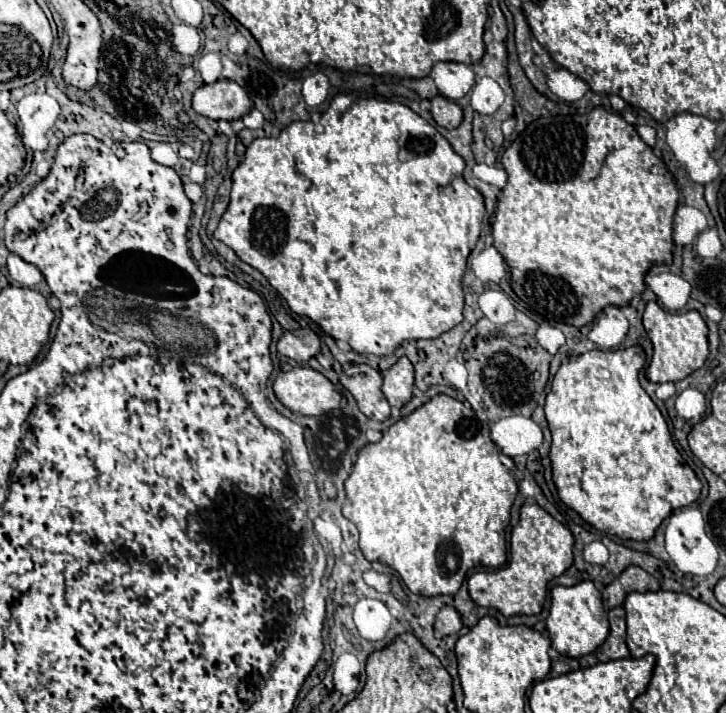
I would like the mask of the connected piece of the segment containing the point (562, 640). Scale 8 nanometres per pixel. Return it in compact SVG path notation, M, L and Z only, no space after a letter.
M585 580L571 588L555 586L551 590L551 610L547 616L547 632L553 648L561 656L579 658L591 654L597 646L601 646L609 634L609 620L601 602L601 594L593 582Z

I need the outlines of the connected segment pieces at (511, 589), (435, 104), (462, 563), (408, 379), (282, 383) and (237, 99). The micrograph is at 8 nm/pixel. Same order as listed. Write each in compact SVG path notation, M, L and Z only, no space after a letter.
M525 502L521 520L511 532L511 560L495 572L477 572L469 578L469 594L475 604L497 608L503 616L539 614L551 578L561 576L573 564L575 538L569 528L549 516L539 504Z
M435 96L431 98L431 114L433 114L433 120L447 128L447 130L453 130L461 124L463 120L463 110L457 102L445 98L445 96Z
M435 396L429 402L425 402L421 408L417 408L413 414L401 418L397 424L393 424L385 436L381 438L381 442L377 444L367 444L365 448L361 448L359 458L355 462L355 470L353 474L345 480L345 492L347 492L347 500L343 504L343 516L347 520L351 520L357 530L359 530L359 548L363 552L363 556L369 562L381 562L385 566L389 566L393 572L399 574L399 578L403 580L403 584L419 596L439 596L439 594L455 594L467 572L473 570L475 566L483 564L489 568L499 568L505 564L507 560L507 544L505 544L505 528L509 524L509 510L513 506L513 500L517 496L517 482L513 478L513 470L515 464L511 458L503 456L501 452L497 452L493 440L489 438L489 424L479 422L477 418L465 418L463 416L465 406L451 398L451 396Z
M399 358L387 372L383 372L383 394L393 408L401 408L413 396L415 370L409 358Z
M309 366L279 374L273 382L273 390L283 406L303 416L321 416L337 410L343 400L337 388Z
M231 80L203 84L193 94L193 110L211 120L239 120L253 108L247 92Z

